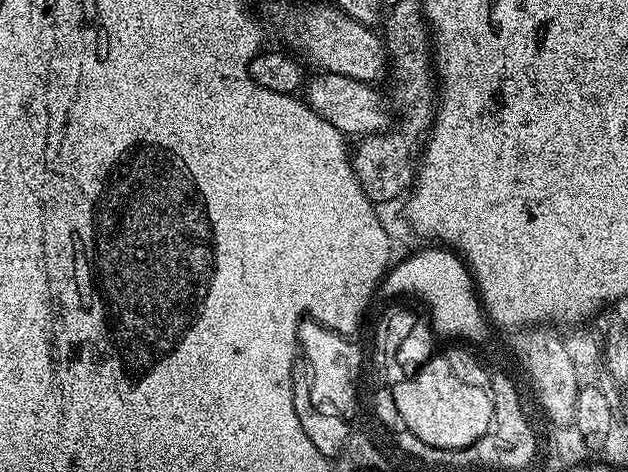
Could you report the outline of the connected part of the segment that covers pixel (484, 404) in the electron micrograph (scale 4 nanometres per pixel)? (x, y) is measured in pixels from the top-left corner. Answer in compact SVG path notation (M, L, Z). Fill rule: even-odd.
M433 355L419 370L408 375L405 381L395 382L395 384L391 386L391 389L398 393L400 414L404 415L404 421L408 421L410 426L415 427L418 430L418 435L424 436L424 441L432 441L432 445L456 445L459 449L467 449L466 439L471 439L472 436L475 436L479 428L488 422L488 397L480 394L481 389L468 389L468 386L470 386L470 383L456 381L454 367L449 367L449 365L446 364L446 359L438 359Z

